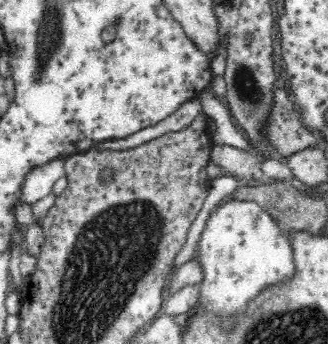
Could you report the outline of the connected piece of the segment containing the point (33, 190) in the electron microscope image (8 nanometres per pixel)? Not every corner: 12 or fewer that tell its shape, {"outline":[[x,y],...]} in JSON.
{"outline":[[51,160],[25,174],[23,198],[31,206],[66,176],[65,161]]}

